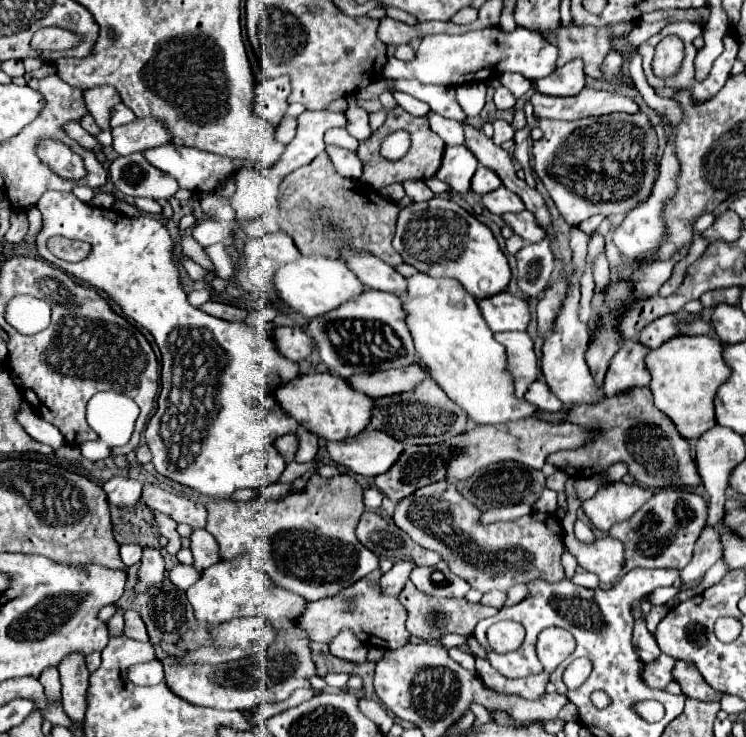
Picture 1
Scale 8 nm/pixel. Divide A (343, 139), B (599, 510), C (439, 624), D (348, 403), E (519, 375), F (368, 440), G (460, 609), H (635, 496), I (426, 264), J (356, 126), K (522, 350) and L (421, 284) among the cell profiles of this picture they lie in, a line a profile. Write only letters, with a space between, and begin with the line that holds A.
A
B H
C G
D
E K
F
I
J
L

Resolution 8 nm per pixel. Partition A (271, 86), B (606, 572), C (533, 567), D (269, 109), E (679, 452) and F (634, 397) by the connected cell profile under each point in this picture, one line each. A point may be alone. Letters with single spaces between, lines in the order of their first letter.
A D
B
C
E F

